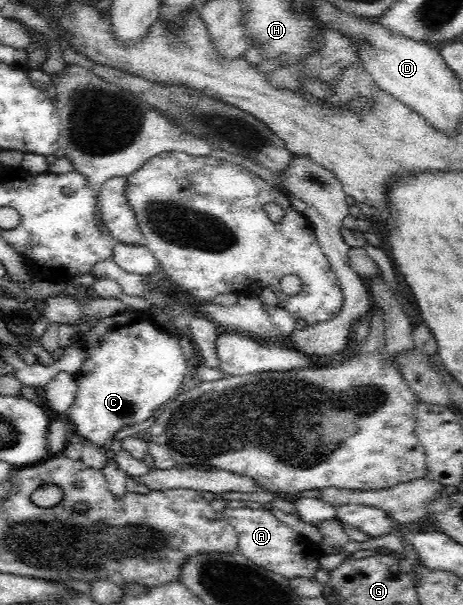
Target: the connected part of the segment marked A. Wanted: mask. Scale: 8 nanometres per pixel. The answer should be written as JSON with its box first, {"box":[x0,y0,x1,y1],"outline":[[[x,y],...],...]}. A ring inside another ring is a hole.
{"box":[210,496,322,580],"outline":[[[220,496],[210,501],[210,504],[215,511],[223,512],[226,519],[238,532],[237,551],[256,565],[289,580],[295,577],[314,578],[314,573],[320,569],[318,559],[322,557],[322,552],[320,552],[318,545],[293,531],[288,525],[278,520],[270,510],[248,507],[228,508],[226,507],[227,502]]]}

